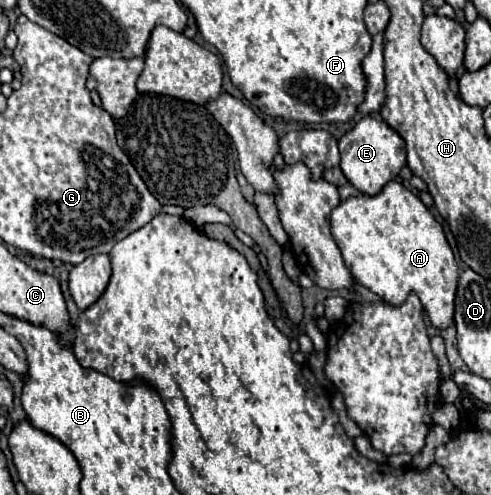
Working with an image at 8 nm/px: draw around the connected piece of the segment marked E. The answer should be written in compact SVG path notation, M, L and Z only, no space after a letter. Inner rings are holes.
M362 117L346 135L338 141L340 147L340 167L346 175L346 179L366 195L376 195L386 181L390 181L390 175L398 175L400 169L406 165L406 151L404 151L404 139L388 127L388 123L376 119L376 117Z

